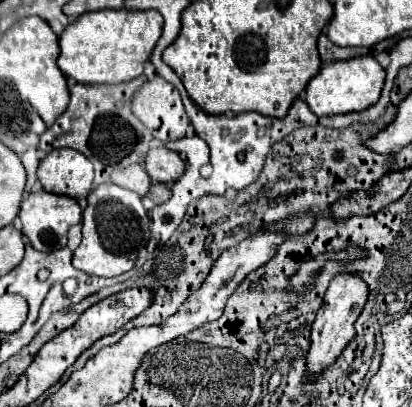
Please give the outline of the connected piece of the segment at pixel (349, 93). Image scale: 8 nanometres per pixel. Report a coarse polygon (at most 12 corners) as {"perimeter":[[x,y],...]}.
{"perimeter":[[372,56],[328,62],[310,80],[318,116],[378,102],[386,72]]}

